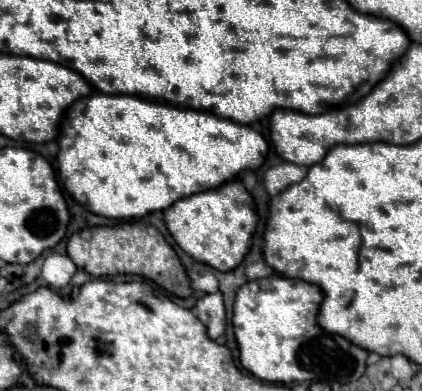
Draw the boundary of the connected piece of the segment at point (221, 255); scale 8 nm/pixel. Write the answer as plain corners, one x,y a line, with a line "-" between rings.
241,180
227,182
217,190
181,198
169,210
165,210
165,224
177,246
193,260
207,264
219,272
235,270
249,254
257,220
259,218
255,212
253,196
245,190

